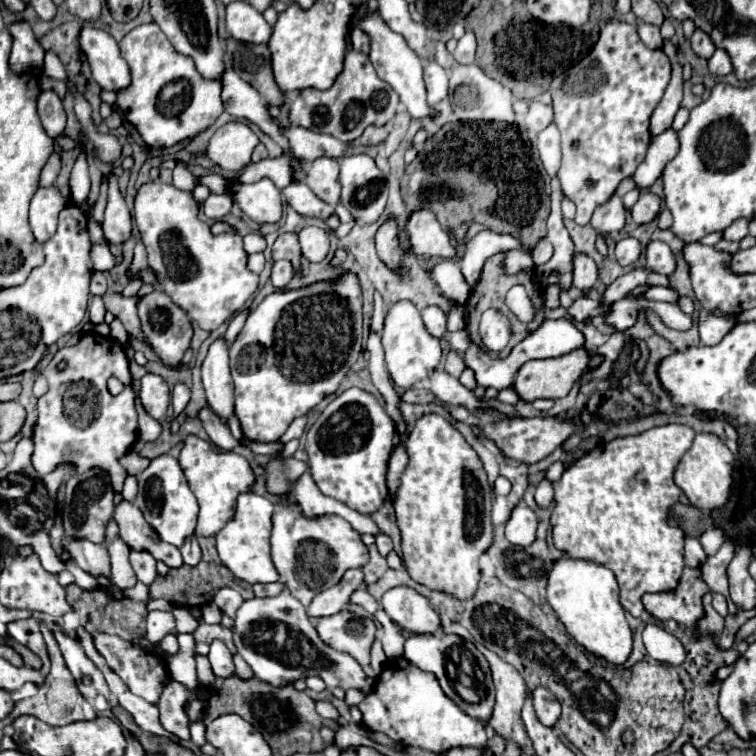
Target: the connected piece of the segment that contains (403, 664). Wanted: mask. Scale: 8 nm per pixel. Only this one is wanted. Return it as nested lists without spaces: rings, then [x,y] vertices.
[[[404,657],[388,659],[382,665],[382,673],[376,681],[376,693],[364,697],[358,709],[362,711],[362,723],[370,731],[384,733],[400,745],[420,747],[436,755],[454,747],[484,749],[488,745],[484,723],[468,717],[452,699],[444,695],[432,673],[416,669],[416,665]]]

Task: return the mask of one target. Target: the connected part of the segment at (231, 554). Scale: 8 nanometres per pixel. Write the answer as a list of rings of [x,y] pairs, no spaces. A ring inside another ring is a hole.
[[[252,491],[240,493],[234,517],[224,525],[222,531],[216,533],[216,547],[220,561],[242,581],[256,585],[256,583],[274,583],[278,581],[276,567],[270,559],[270,531],[272,531],[272,515],[274,505]]]

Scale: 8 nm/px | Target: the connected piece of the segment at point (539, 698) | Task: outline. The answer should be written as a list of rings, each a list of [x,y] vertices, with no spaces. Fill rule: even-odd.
[[[536,687],[532,693],[532,701],[540,723],[546,727],[554,727],[554,723],[560,719],[560,703],[556,695],[546,687]]]

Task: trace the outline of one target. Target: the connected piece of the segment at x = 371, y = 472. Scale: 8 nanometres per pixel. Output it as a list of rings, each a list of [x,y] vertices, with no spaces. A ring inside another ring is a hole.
[[[358,387],[338,395],[308,429],[306,437],[308,465],[318,489],[362,515],[376,513],[388,495],[386,465],[392,439],[394,425],[374,395]]]

